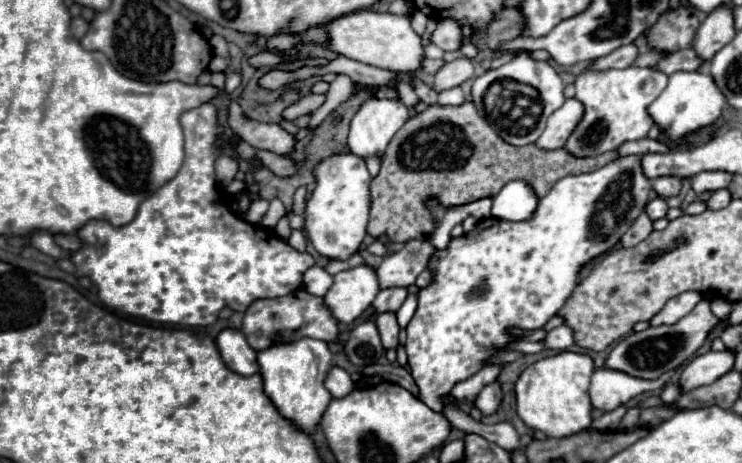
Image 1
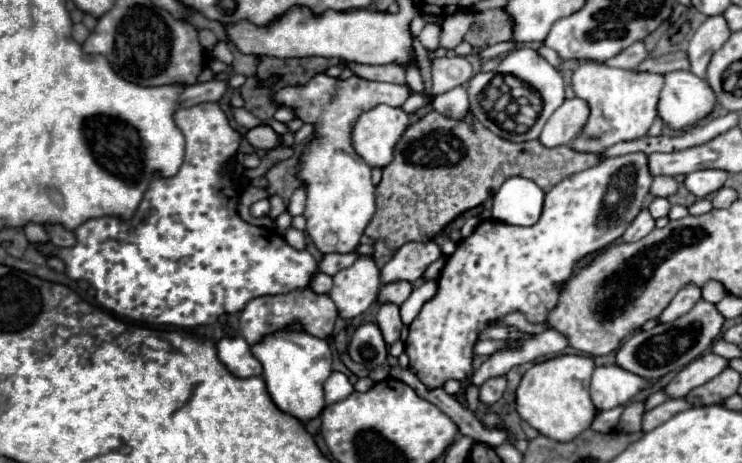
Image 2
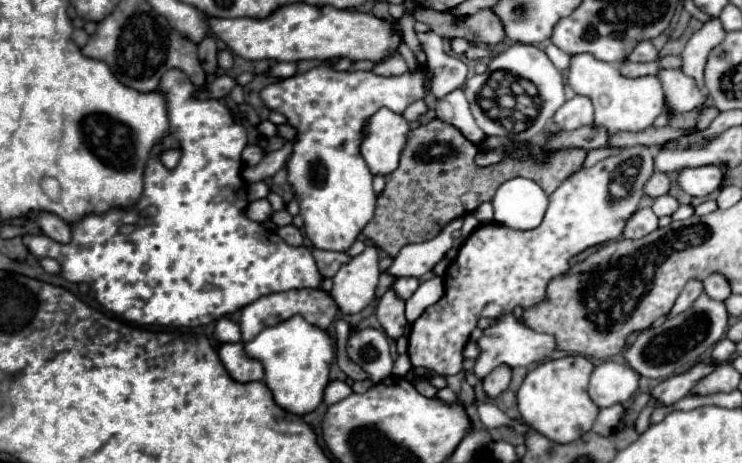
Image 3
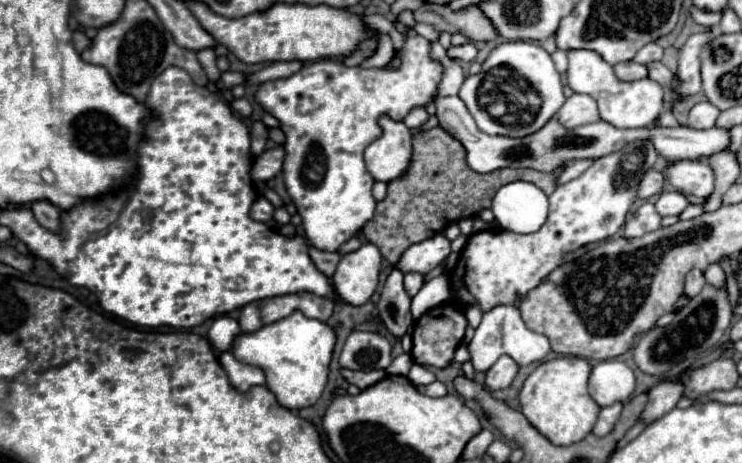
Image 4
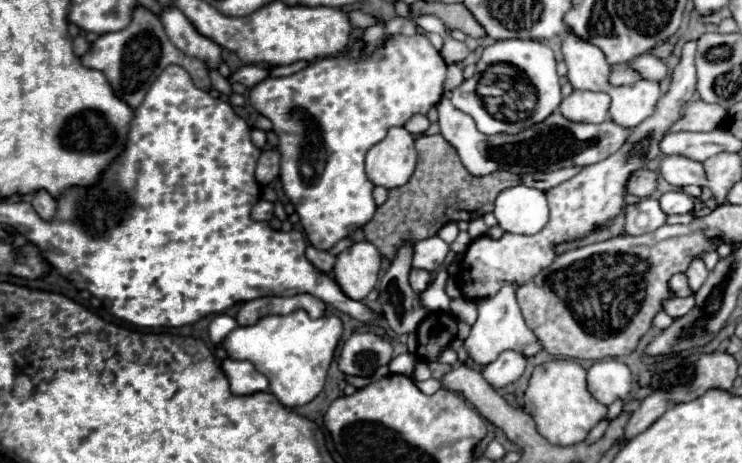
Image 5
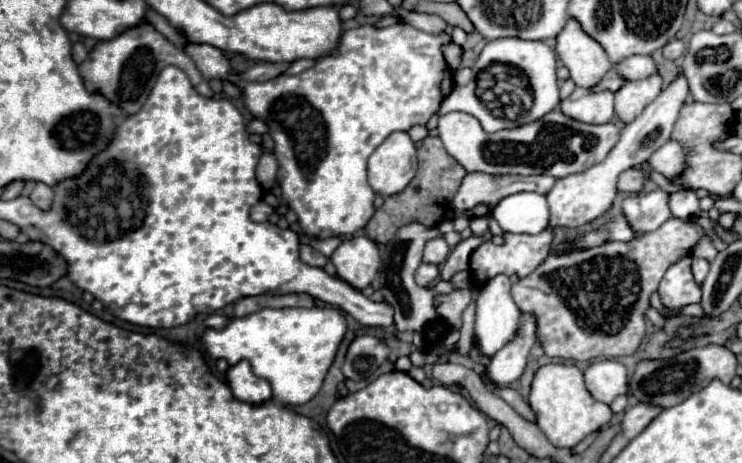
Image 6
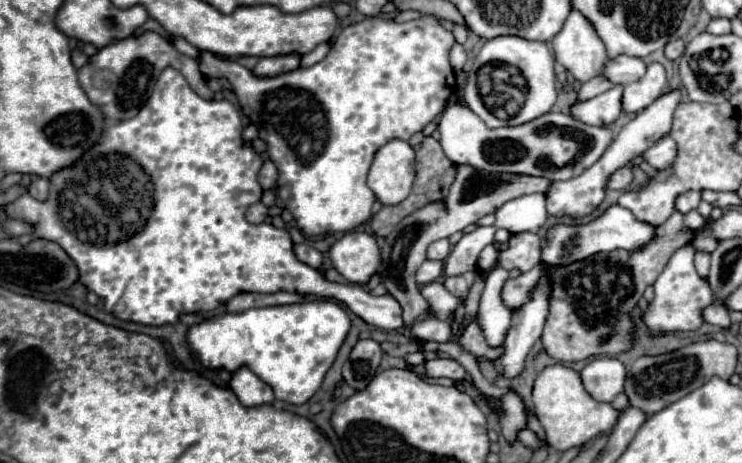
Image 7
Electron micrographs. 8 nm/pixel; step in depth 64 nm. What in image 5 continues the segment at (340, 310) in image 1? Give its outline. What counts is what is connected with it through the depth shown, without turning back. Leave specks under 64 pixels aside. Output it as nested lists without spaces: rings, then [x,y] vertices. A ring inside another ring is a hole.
[[[366,240],[354,242],[350,248],[336,254],[334,274],[344,292],[348,292],[348,296],[364,300],[378,280],[380,262],[382,258],[374,244]]]

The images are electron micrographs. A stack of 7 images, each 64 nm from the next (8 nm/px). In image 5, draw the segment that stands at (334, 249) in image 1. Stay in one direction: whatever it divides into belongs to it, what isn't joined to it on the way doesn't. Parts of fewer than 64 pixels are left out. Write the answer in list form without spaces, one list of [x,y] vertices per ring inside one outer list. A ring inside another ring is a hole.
[[[354,32],[346,56],[338,54],[320,58],[292,76],[268,78],[250,90],[250,104],[272,122],[272,130],[278,136],[280,182],[284,194],[294,204],[310,244],[318,250],[328,250],[338,240],[354,234],[374,216],[374,184],[364,172],[366,152],[384,140],[388,128],[404,126],[414,114],[426,116],[444,94],[446,62],[426,34],[384,36],[378,40],[376,50],[366,58],[362,58],[364,48],[366,42],[362,32]]]

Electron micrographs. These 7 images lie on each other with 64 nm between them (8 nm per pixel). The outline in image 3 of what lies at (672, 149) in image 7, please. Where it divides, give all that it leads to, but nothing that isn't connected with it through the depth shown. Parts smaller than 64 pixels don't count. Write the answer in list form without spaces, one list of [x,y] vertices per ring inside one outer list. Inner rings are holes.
[[[712,164],[698,168],[684,168],[678,172],[676,182],[686,194],[704,198],[720,188],[720,168]]]

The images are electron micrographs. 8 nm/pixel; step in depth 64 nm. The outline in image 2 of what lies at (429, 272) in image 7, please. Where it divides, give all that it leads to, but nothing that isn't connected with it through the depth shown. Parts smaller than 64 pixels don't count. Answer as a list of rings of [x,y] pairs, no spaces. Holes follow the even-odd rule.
[[[406,280],[390,282],[390,284],[382,286],[382,290],[378,294],[378,302],[380,300],[392,300],[394,304],[402,304],[410,296],[412,290],[414,290],[414,284],[412,282],[406,282]]]

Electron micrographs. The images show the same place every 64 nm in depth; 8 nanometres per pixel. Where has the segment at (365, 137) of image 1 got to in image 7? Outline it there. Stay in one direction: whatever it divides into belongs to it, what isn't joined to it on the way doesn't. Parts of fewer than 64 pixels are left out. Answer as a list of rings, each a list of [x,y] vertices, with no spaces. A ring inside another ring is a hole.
[[[392,140],[382,146],[372,162],[368,186],[384,206],[400,204],[408,198],[414,182],[414,150],[408,142]]]

